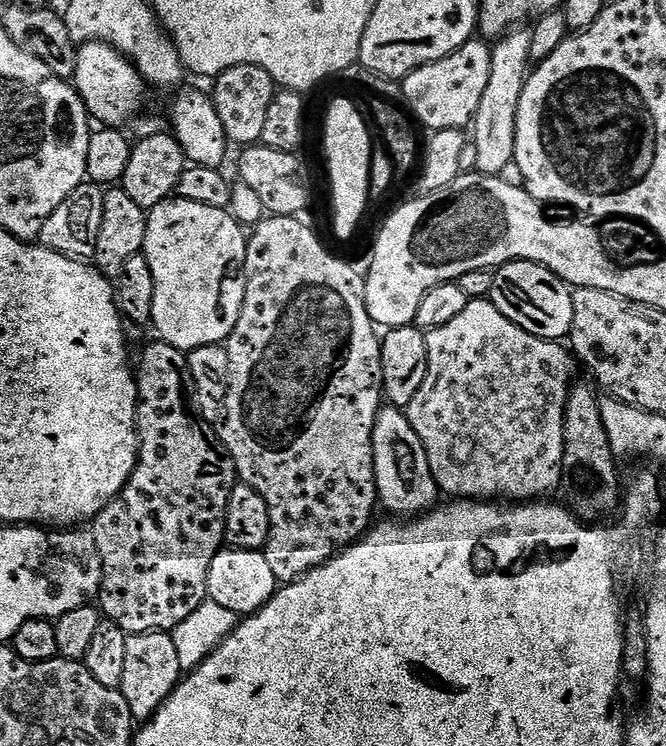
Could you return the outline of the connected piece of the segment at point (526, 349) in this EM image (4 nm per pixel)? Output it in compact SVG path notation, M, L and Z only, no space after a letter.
M469 299L466 310L458 314L458 318L446 322L446 326L438 326L427 333L428 341L428 365L426 366L426 378L422 381L422 390L418 397L418 405L407 409L408 420L413 426L418 438L422 440L426 450L426 457L430 462L430 474L434 474L434 482L441 493L448 498L461 500L478 500L492 502L499 498L504 502L536 502L541 498L548 498L555 488L559 489L562 484L563 474L563 424L566 414L568 392L574 385L572 378L572 364L574 356L563 343L555 340L543 340L534 334L526 334L506 314L499 312L491 299Z

